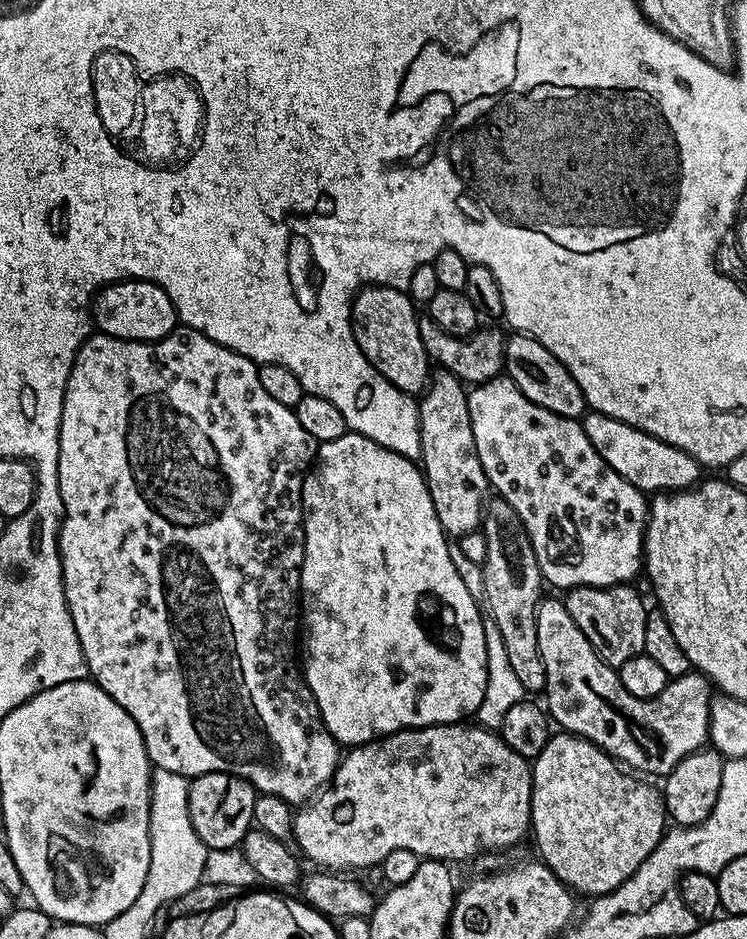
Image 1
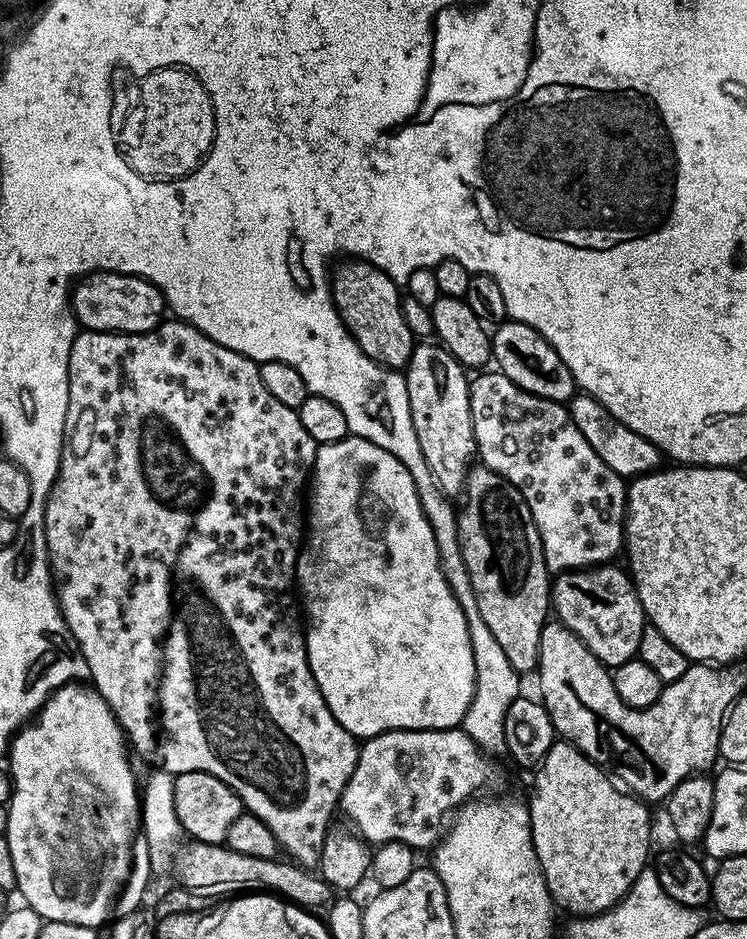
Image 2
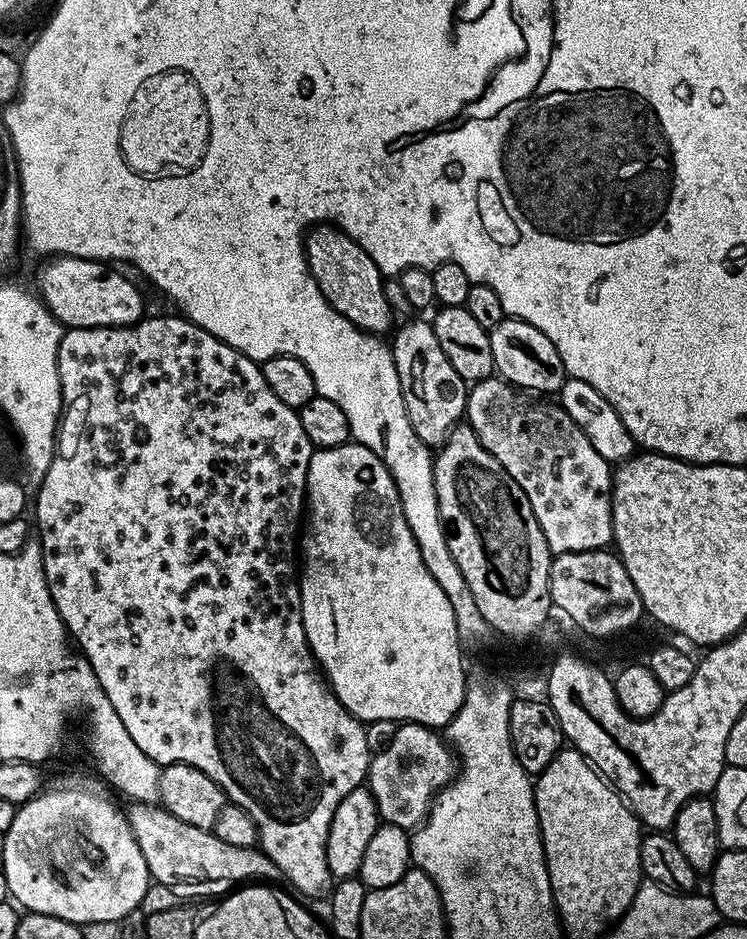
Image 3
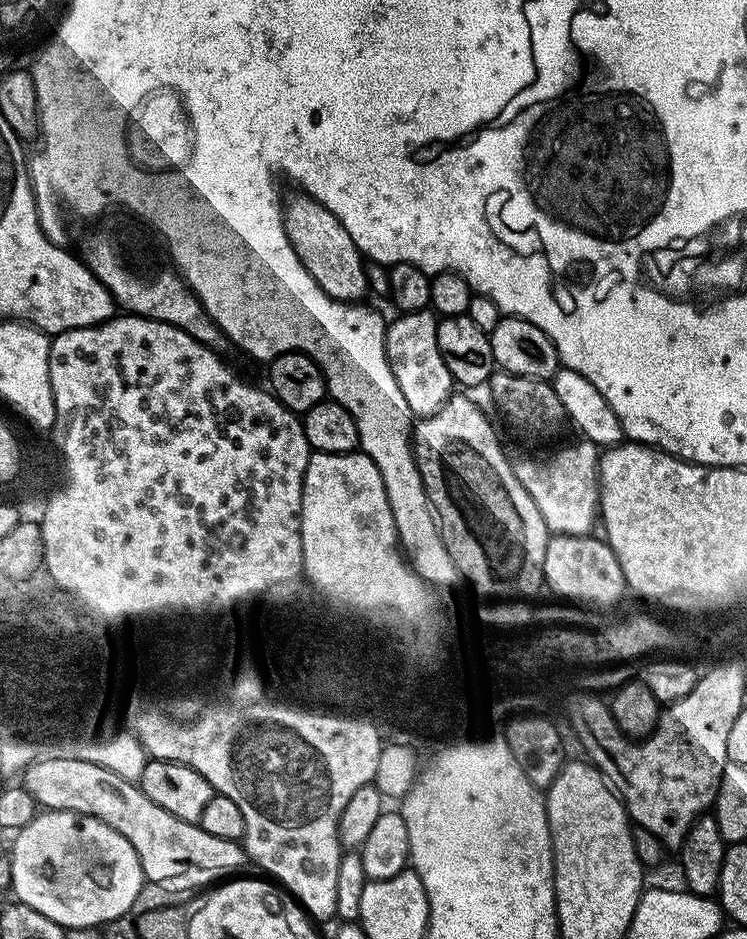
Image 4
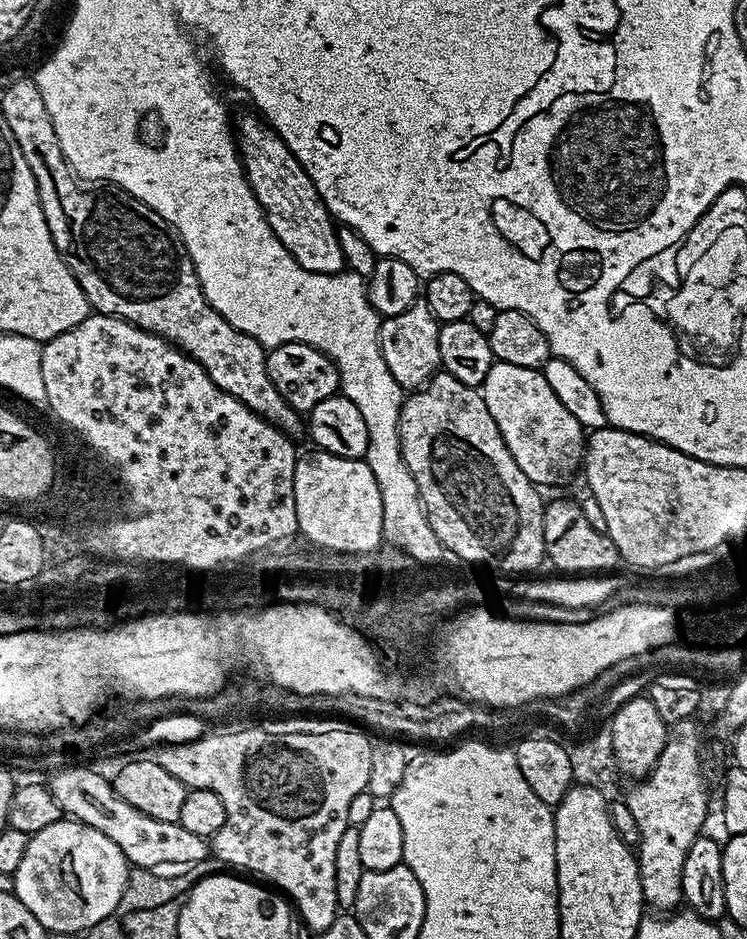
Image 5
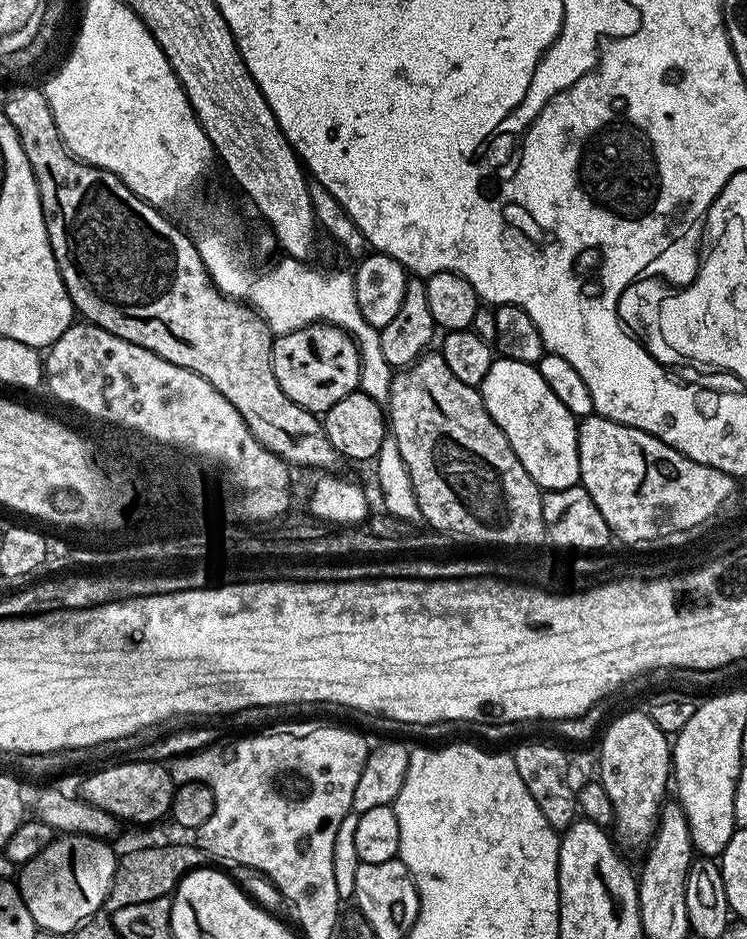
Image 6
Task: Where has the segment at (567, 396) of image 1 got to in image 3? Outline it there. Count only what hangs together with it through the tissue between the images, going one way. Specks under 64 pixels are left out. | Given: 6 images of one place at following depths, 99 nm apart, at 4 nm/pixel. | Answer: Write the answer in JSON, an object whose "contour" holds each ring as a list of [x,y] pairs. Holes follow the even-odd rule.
{"contour":[[[505,318],[498,326],[491,328],[488,337],[495,371],[508,383],[532,394],[559,393],[566,379],[564,363],[562,358],[558,358],[558,350],[554,350],[554,342],[550,342],[542,330],[530,326],[530,322],[525,320]]]}

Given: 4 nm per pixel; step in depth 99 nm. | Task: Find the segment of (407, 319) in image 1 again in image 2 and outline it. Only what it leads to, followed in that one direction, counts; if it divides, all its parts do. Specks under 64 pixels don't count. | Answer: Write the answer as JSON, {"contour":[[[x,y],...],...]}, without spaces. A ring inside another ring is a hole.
{"contour":[[[348,258],[336,269],[331,269],[332,300],[337,314],[342,318],[347,335],[353,336],[358,346],[370,359],[389,370],[403,370],[414,347],[414,337],[406,318],[402,318],[401,289],[373,264],[359,258]]]}

